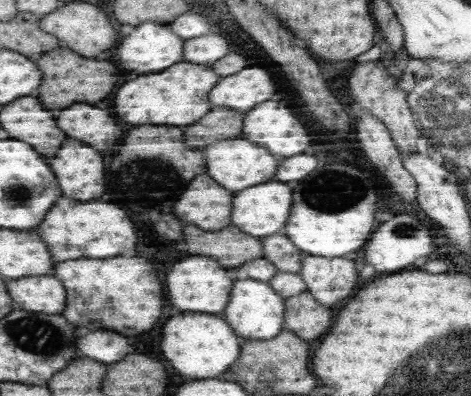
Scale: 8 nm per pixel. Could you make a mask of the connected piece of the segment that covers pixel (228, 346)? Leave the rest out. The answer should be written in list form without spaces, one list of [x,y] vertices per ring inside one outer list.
[[[186,312],[186,316],[176,314],[166,320],[162,328],[160,346],[166,360],[174,366],[178,374],[188,376],[192,380],[204,380],[224,374],[238,360],[240,342],[242,338],[228,326],[224,318],[218,318],[212,313]]]

